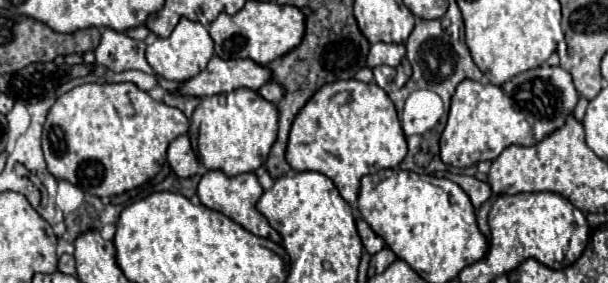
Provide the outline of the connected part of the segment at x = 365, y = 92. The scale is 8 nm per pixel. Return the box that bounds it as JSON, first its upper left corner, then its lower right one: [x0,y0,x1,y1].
[287,80,407,202]

